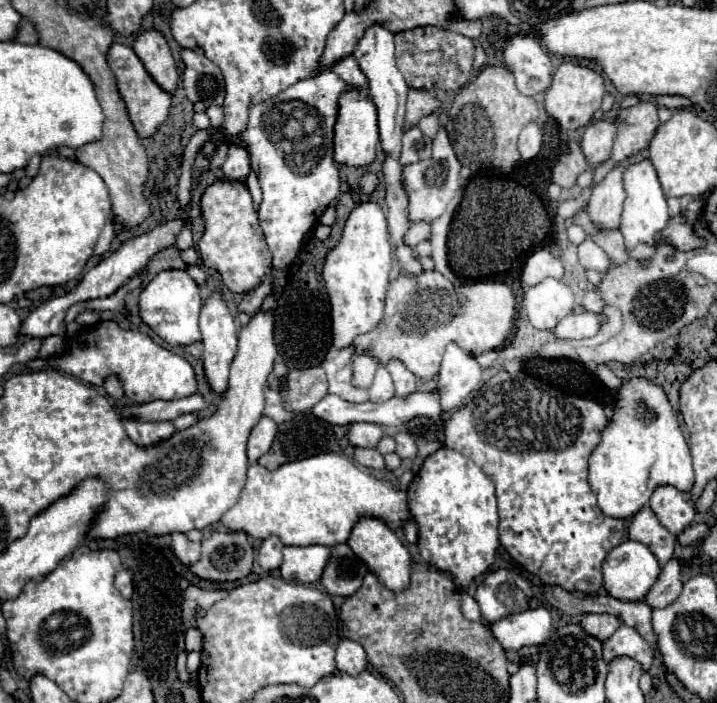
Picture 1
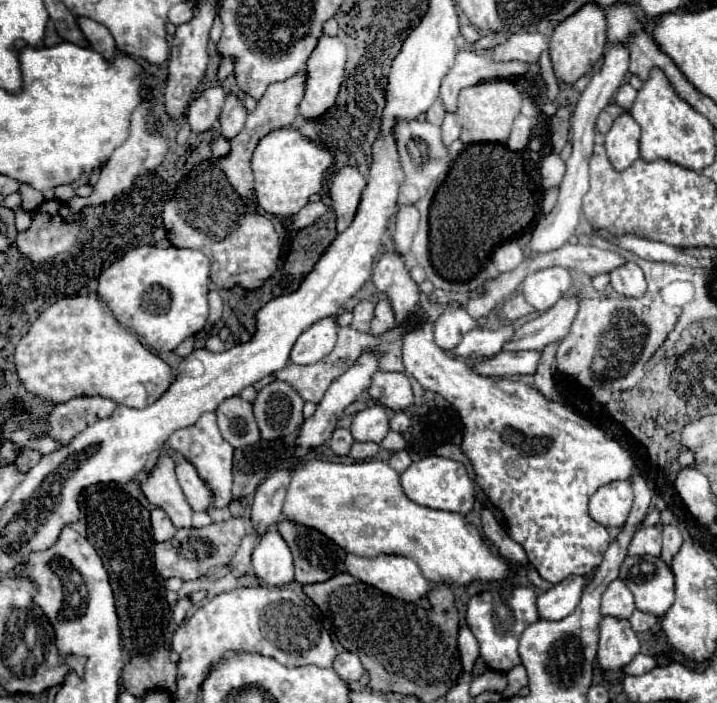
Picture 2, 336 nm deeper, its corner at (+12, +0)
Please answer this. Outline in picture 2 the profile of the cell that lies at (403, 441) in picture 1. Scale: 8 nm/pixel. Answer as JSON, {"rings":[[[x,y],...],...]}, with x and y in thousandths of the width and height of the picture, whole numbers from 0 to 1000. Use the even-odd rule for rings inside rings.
{"rings":[[[563,585],[550,587],[550,593],[544,596],[544,610],[547,610],[547,613],[563,616],[569,607],[572,607],[572,593],[569,593]]]}

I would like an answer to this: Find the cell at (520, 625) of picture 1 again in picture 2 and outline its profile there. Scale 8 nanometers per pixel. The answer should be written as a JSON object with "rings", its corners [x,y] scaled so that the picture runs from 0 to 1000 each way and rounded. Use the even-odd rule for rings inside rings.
{"rings":[[[817,818],[809,821],[789,821],[787,826],[775,829],[770,838],[750,849],[750,869],[756,881],[781,883],[795,875],[817,835]]]}

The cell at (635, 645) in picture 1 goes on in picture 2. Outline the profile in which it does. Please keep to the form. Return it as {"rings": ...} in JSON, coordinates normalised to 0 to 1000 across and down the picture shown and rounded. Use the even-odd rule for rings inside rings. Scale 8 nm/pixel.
{"rings":[[[884,869],[881,878],[879,878],[879,889],[887,900],[898,900],[898,898],[907,898],[912,889],[918,886],[918,881],[912,875],[904,875],[904,872],[895,872],[895,869]]]}

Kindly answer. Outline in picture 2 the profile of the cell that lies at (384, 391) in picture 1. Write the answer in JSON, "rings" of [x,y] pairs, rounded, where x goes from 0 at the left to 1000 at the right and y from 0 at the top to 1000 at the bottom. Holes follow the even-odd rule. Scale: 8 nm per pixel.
{"rings":[[[527,528],[519,536],[519,548],[513,553],[516,565],[530,576],[547,585],[563,585],[577,576],[572,536],[566,531],[536,531]]]}

